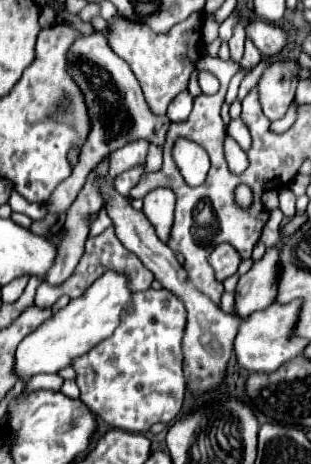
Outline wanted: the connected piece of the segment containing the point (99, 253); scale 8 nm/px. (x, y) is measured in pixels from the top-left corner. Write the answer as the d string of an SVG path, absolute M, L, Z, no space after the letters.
M106 229L104 233L100 233L98 237L88 237L86 241L86 249L84 249L84 255L80 259L80 263L76 265L74 273L70 275L70 279L66 283L62 283L60 287L50 287L46 281L38 287L36 291L36 305L38 307L44 307L44 309L50 309L60 295L68 295L68 297L82 297L84 291L100 277L104 275L106 271L116 271L116 273L122 273L126 279L128 279L128 285L130 285L130 291L136 293L136 291L144 291L150 287L150 283L154 281L154 275L142 265L142 261L138 261L138 257L134 257L134 253L130 253L116 237L114 229Z

